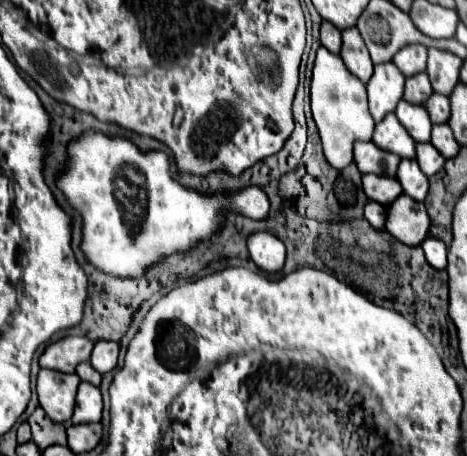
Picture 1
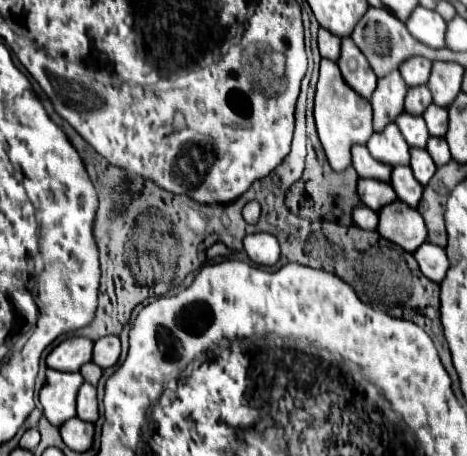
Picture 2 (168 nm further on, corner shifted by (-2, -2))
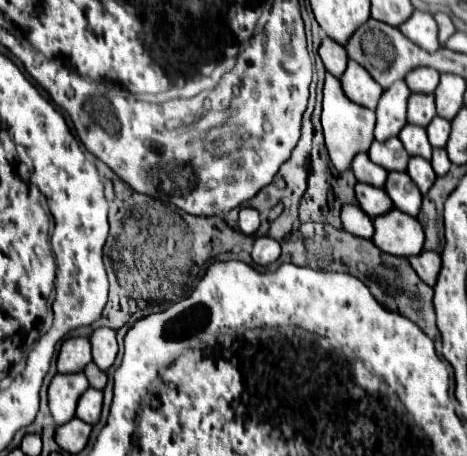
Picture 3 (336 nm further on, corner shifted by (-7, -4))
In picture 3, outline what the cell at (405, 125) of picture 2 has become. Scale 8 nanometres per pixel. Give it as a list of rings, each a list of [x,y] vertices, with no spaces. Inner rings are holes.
[[[406,124],[402,128],[402,132],[398,134],[398,138],[402,140],[402,144],[404,144],[404,148],[408,150],[410,156],[420,156],[424,160],[430,160],[432,146],[428,144],[428,136],[424,136],[424,128]]]

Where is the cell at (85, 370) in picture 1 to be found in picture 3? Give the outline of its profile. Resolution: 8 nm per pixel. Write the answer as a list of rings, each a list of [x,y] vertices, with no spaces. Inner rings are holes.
[[[90,362],[90,364],[84,368],[84,374],[86,374],[86,378],[88,378],[88,382],[90,382],[92,388],[104,390],[104,386],[106,386],[106,372],[104,372],[104,370],[100,370],[94,362]]]

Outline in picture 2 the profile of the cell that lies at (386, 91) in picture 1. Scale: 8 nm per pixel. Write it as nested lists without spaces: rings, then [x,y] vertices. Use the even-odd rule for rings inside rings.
[[[399,70],[377,80],[377,88],[371,96],[373,106],[373,128],[381,132],[389,122],[393,122],[403,112],[403,100],[407,94],[407,84],[403,82]]]

